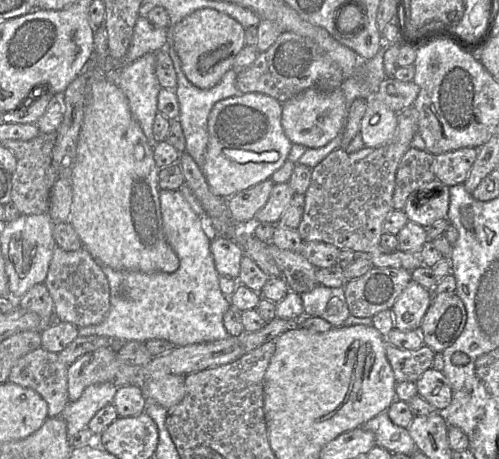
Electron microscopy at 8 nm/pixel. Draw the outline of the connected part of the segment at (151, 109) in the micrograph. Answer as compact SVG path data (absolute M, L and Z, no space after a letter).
M147 53L134 62L123 65L118 71L107 69L107 76L123 91L133 117L153 148L157 144L153 135L153 123L157 109L158 94L162 88L155 72L155 53Z

